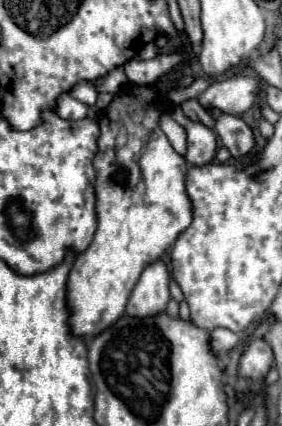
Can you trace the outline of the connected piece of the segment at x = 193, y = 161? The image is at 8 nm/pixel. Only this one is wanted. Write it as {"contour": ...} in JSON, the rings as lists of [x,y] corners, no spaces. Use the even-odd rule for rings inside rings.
{"contour":[[[175,107],[171,115],[187,131],[187,155],[185,155],[185,161],[189,165],[193,165],[193,167],[203,167],[203,165],[211,163],[213,157],[215,157],[215,149],[217,149],[217,135],[211,129],[207,129],[205,125],[189,121],[183,115],[181,107]]]}

